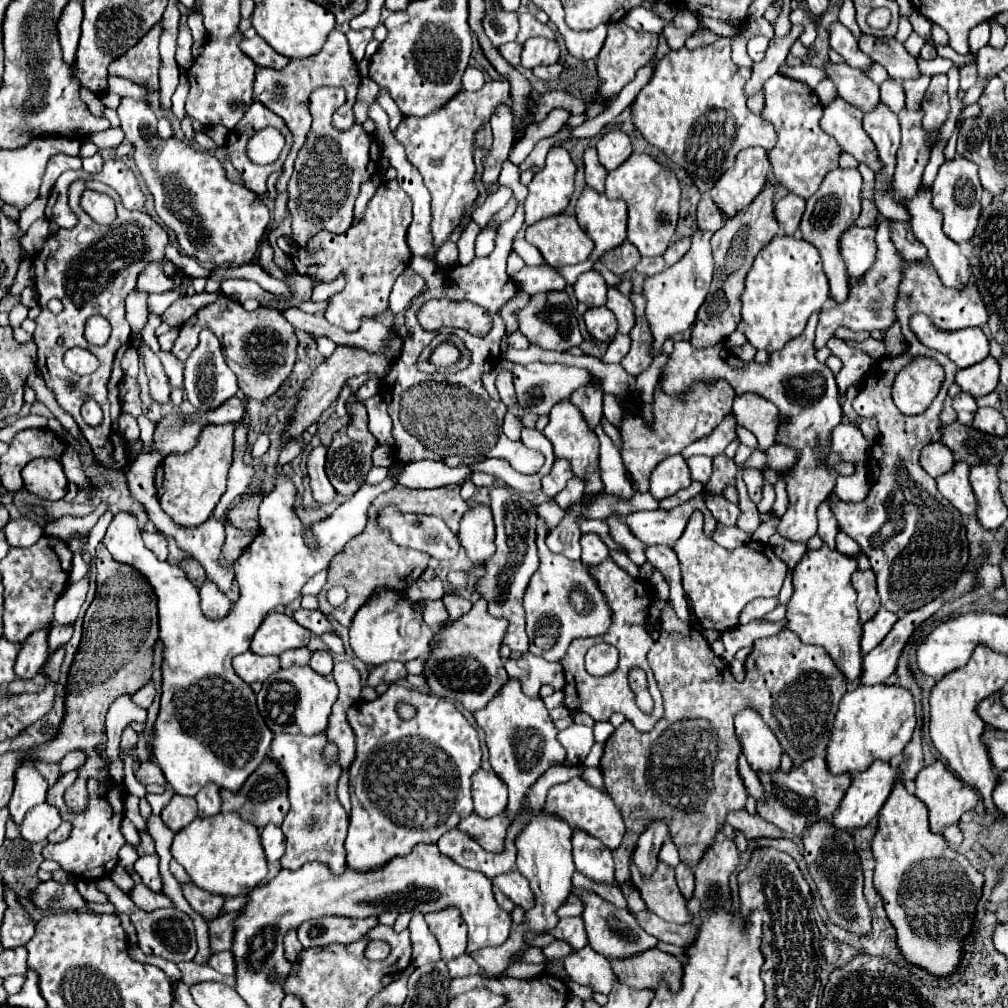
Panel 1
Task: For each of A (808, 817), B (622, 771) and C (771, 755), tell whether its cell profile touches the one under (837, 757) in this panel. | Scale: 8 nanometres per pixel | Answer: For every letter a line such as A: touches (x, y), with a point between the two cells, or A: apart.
A: touches (831, 772)
B: touches (833, 722)
C: apart

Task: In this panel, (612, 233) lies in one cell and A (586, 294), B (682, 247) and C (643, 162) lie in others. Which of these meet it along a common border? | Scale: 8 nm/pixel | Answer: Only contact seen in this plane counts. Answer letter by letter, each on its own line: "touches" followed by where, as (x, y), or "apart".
A: touches (581, 274)
B: apart
C: touches (626, 208)

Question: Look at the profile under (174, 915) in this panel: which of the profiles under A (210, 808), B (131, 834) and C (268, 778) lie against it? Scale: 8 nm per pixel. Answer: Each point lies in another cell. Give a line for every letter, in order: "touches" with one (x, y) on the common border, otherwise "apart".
A: apart
B: apart
C: apart

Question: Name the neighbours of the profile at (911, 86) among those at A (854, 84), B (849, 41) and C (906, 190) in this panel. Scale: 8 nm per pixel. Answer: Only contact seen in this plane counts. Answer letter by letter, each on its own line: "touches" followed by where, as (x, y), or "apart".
A: apart
B: apart
C: touches (911, 109)

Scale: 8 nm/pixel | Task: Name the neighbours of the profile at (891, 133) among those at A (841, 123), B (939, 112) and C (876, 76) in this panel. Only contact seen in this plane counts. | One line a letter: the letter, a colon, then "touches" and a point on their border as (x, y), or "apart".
A: touches (873, 143)
B: apart
C: apart

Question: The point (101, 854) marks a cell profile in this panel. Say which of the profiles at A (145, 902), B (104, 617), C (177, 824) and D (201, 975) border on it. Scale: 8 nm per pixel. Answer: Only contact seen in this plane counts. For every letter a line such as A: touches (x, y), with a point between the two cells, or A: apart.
A: apart
B: touches (98, 779)
C: apart
D: apart

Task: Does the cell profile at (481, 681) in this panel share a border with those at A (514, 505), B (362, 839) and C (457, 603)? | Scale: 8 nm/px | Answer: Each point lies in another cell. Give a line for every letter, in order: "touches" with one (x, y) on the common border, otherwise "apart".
A: touches (496, 616)
B: touches (443, 697)
C: touches (463, 614)

